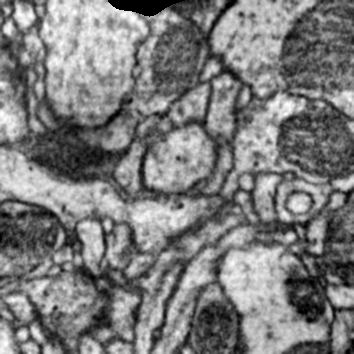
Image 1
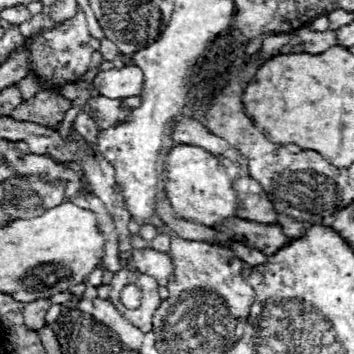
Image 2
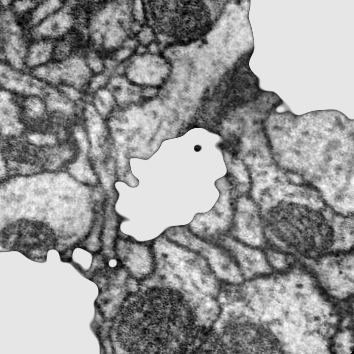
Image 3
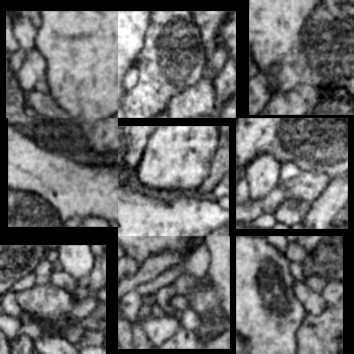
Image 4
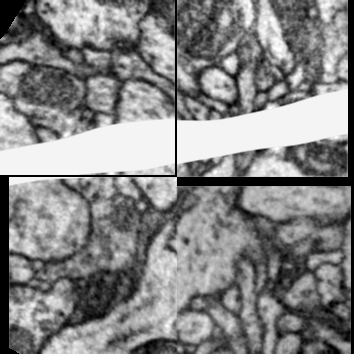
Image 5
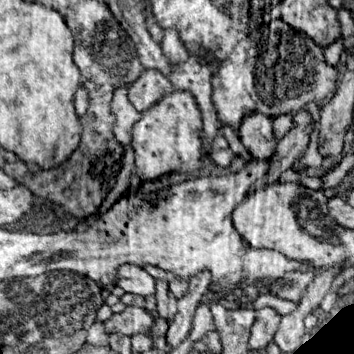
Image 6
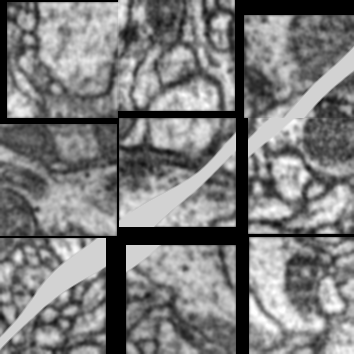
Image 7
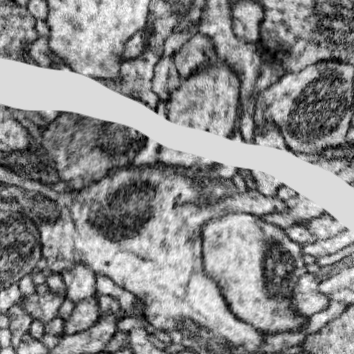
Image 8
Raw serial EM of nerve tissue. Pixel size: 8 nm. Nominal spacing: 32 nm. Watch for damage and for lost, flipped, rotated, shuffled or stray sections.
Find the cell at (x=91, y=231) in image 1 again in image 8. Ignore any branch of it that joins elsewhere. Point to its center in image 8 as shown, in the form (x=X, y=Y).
(x=81, y=284)

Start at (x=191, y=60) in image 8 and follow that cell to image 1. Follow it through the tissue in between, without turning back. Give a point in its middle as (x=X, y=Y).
(x=193, y=106)

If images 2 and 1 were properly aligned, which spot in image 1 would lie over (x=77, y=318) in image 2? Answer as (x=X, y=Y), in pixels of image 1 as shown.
(x=334, y=252)

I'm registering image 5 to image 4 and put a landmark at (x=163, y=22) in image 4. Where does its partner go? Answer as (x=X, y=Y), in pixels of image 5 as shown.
(x=20, y=89)

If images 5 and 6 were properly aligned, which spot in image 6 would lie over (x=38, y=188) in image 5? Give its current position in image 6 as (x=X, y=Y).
(x=51, y=93)

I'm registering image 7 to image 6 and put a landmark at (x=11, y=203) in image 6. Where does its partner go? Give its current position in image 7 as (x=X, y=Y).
(x=20, y=108)

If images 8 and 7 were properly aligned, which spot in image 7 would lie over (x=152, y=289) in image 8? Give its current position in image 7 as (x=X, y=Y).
(x=176, y=282)

